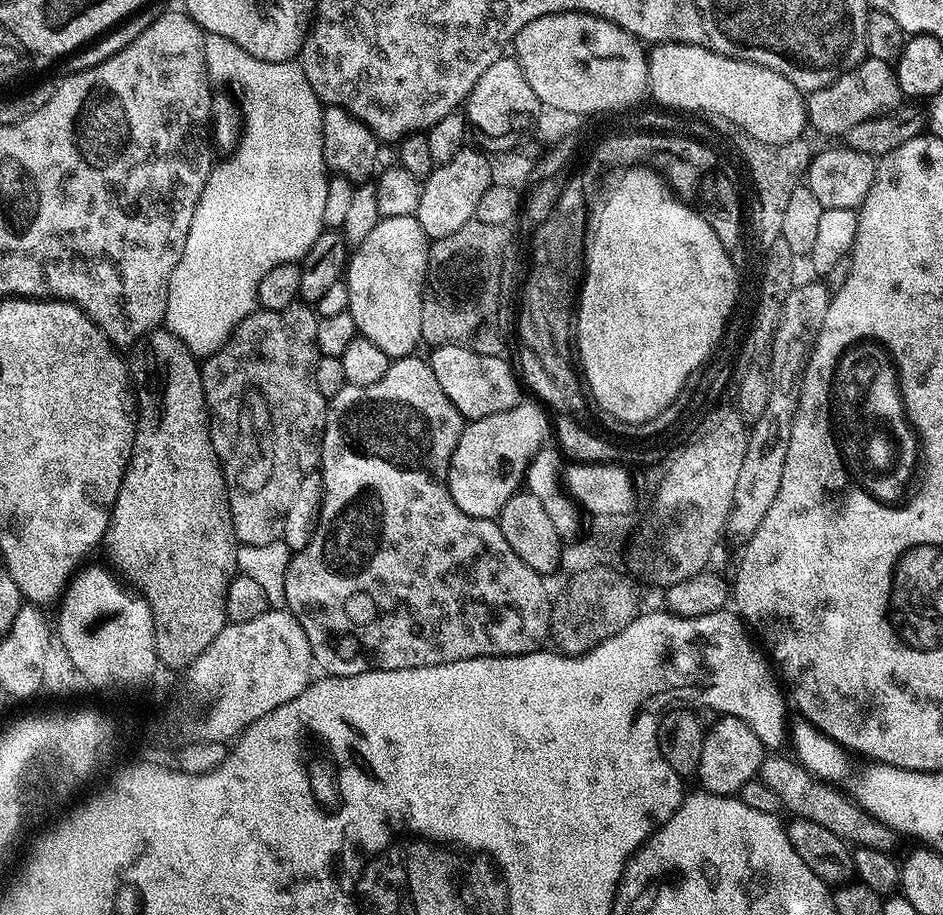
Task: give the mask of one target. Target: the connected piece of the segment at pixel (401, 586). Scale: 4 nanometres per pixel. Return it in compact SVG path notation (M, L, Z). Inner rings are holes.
M413 354L393 359L388 365L386 374L382 374L382 378L378 378L378 382L373 382L370 386L345 384L342 390L338 390L338 394L334 394L328 400L328 413L324 423L324 437L320 447L320 462L318 465L320 478L324 481L324 496L320 499L320 519L316 521L316 528L312 531L310 542L304 548L304 551L293 555L290 566L286 570L286 608L302 626L302 630L310 642L312 659L318 665L319 671L321 668L321 673L330 676L353 676L354 674L366 674L367 672L425 668L426 666L438 666L439 664L449 664L450 662L462 662L463 660L478 658L479 656L525 656L531 652L541 651L545 647L544 639L547 636L549 639L552 632L552 609L554 604L551 599L548 601L548 588L544 585L545 577L541 573L535 572L530 566L526 566L526 562L522 562L522 558L518 558L518 554L514 554L514 550L510 550L510 542L506 542L506 534L502 534L500 525L496 520L474 518L470 514L458 510L458 506L450 494L448 489L448 467L450 466L450 458L454 454L454 446L458 446L458 438L462 434L466 421L454 404L446 398L442 388L438 386L438 380L434 378L429 361L427 359L419 360L418 357L419 355Z

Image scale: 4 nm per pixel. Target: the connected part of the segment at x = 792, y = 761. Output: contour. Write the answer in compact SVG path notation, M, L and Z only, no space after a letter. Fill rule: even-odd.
M784 754L765 755L758 776L766 782L766 786L772 787L781 796L785 809L792 816L810 818L810 822L818 822L818 826L826 826L826 830L838 834L838 838L847 840L849 845L856 848L869 848L886 853L893 851L892 847L898 840L897 833L882 822L878 822L874 814L864 809L863 803L856 801L855 804L846 793L836 789L835 783L821 780L791 755L788 755L789 757L780 755Z

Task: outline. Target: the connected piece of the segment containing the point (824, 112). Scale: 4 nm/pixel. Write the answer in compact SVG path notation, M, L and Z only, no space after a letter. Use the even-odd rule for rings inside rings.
M865 58L852 65L833 84L807 93L804 113L808 116L807 127L811 131L813 128L824 136L844 138L850 130L854 130L854 126L858 126L858 122L866 122L866 118L874 118L878 114L886 114L901 102L900 87L896 82L893 65L887 60Z

